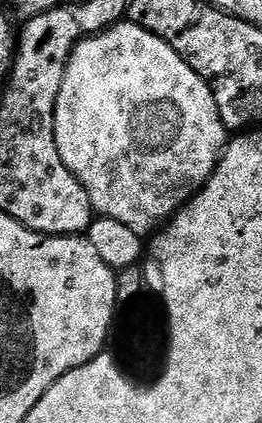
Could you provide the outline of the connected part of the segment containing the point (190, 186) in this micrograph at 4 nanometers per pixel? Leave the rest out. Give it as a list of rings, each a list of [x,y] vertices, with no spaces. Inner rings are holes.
[[[123,21],[97,33],[87,34],[74,46],[74,51],[66,66],[64,81],[60,85],[60,97],[56,97],[54,136],[56,137],[56,149],[60,149],[60,161],[64,161],[64,165],[68,165],[68,169],[77,177],[80,185],[84,185],[94,206],[95,216],[120,221],[128,225],[128,229],[132,229],[137,235],[145,236],[146,231],[157,232],[163,224],[173,219],[210,180],[218,160],[222,158],[222,153],[226,150],[228,129],[220,117],[220,109],[216,105],[216,97],[212,89],[183,61],[180,53],[176,53],[172,45],[168,45],[148,29],[129,21]]]

